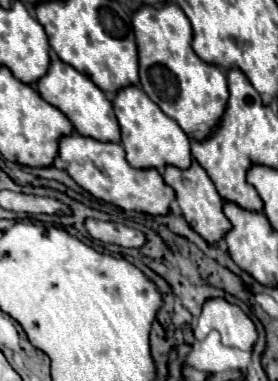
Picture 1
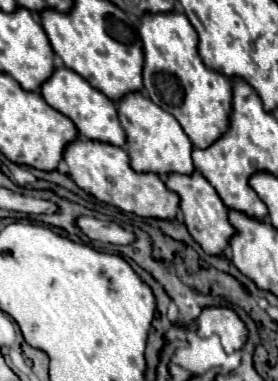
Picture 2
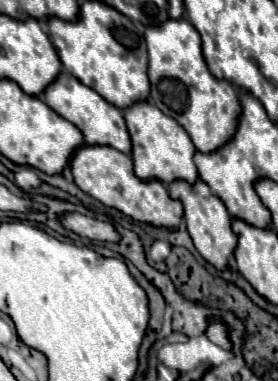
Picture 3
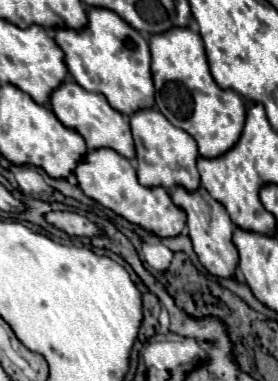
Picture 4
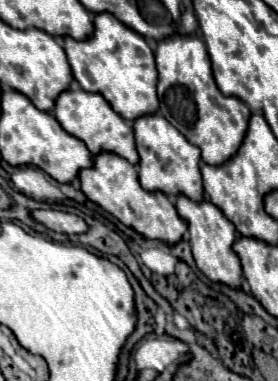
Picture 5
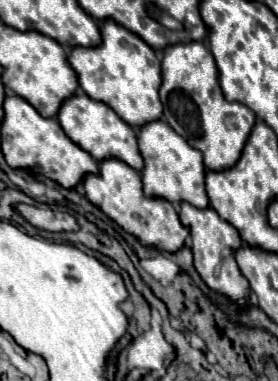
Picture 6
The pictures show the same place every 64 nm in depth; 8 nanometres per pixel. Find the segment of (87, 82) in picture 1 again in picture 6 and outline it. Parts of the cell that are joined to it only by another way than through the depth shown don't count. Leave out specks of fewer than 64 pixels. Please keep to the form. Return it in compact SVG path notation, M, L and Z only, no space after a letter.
M78 92L76 96L68 98L62 104L60 114L58 114L58 122L62 124L66 136L74 144L80 144L80 148L84 148L96 162L110 160L110 158L118 158L118 160L126 162L130 168L142 170L144 160L140 156L140 150L138 150L138 140L136 140L134 128L128 126L124 120L120 120L116 116L116 112L112 108L108 108L106 104L94 102L84 92Z

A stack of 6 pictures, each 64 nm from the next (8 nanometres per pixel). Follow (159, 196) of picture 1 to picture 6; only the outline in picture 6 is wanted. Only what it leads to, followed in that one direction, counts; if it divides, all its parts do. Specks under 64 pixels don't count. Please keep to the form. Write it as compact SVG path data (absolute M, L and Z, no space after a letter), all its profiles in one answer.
M104 160L100 164L100 174L88 174L84 180L86 198L98 206L108 218L112 218L124 232L132 234L142 246L154 246L162 252L178 252L186 238L188 228L182 226L174 206L162 198L146 198L142 192L140 172L124 164L122 160Z

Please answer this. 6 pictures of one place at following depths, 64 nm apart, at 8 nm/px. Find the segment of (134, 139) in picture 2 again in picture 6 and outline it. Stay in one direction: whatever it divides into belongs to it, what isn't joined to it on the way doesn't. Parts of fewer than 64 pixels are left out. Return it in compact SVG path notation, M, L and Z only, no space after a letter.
M162 120L144 124L138 130L138 146L144 158L144 170L142 170L142 184L144 194L148 198L160 196L168 202L180 204L190 202L196 208L208 208L208 196L204 188L204 158L200 150L194 150L186 144L182 136L178 136L168 124Z

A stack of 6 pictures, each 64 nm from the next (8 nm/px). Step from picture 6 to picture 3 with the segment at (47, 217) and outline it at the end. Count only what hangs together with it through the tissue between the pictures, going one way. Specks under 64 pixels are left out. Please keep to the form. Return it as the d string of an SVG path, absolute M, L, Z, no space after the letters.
M76 212L60 216L60 222L66 230L76 232L78 236L84 236L90 240L104 240L104 242L118 242L120 240L118 232L110 224L82 216L82 214L76 214Z

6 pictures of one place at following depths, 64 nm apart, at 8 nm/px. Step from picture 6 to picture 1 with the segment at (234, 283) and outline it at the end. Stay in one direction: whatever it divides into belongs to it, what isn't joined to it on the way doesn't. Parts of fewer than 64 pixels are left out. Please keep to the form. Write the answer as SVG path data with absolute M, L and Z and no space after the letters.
M194 160L188 170L178 170L178 168L174 168L174 166L166 166L164 172L162 172L162 176L164 176L164 182L166 182L170 188L174 188L176 200L178 200L178 204L180 204L180 208L182 208L182 216L184 216L184 220L188 222L188 226L190 226L196 234L200 234L208 244L218 244L218 240L224 238L226 232L232 228L232 224L230 224L230 220L224 216L224 212L222 212L224 200L220 198L216 186L214 186L212 180L208 178L206 170Z

